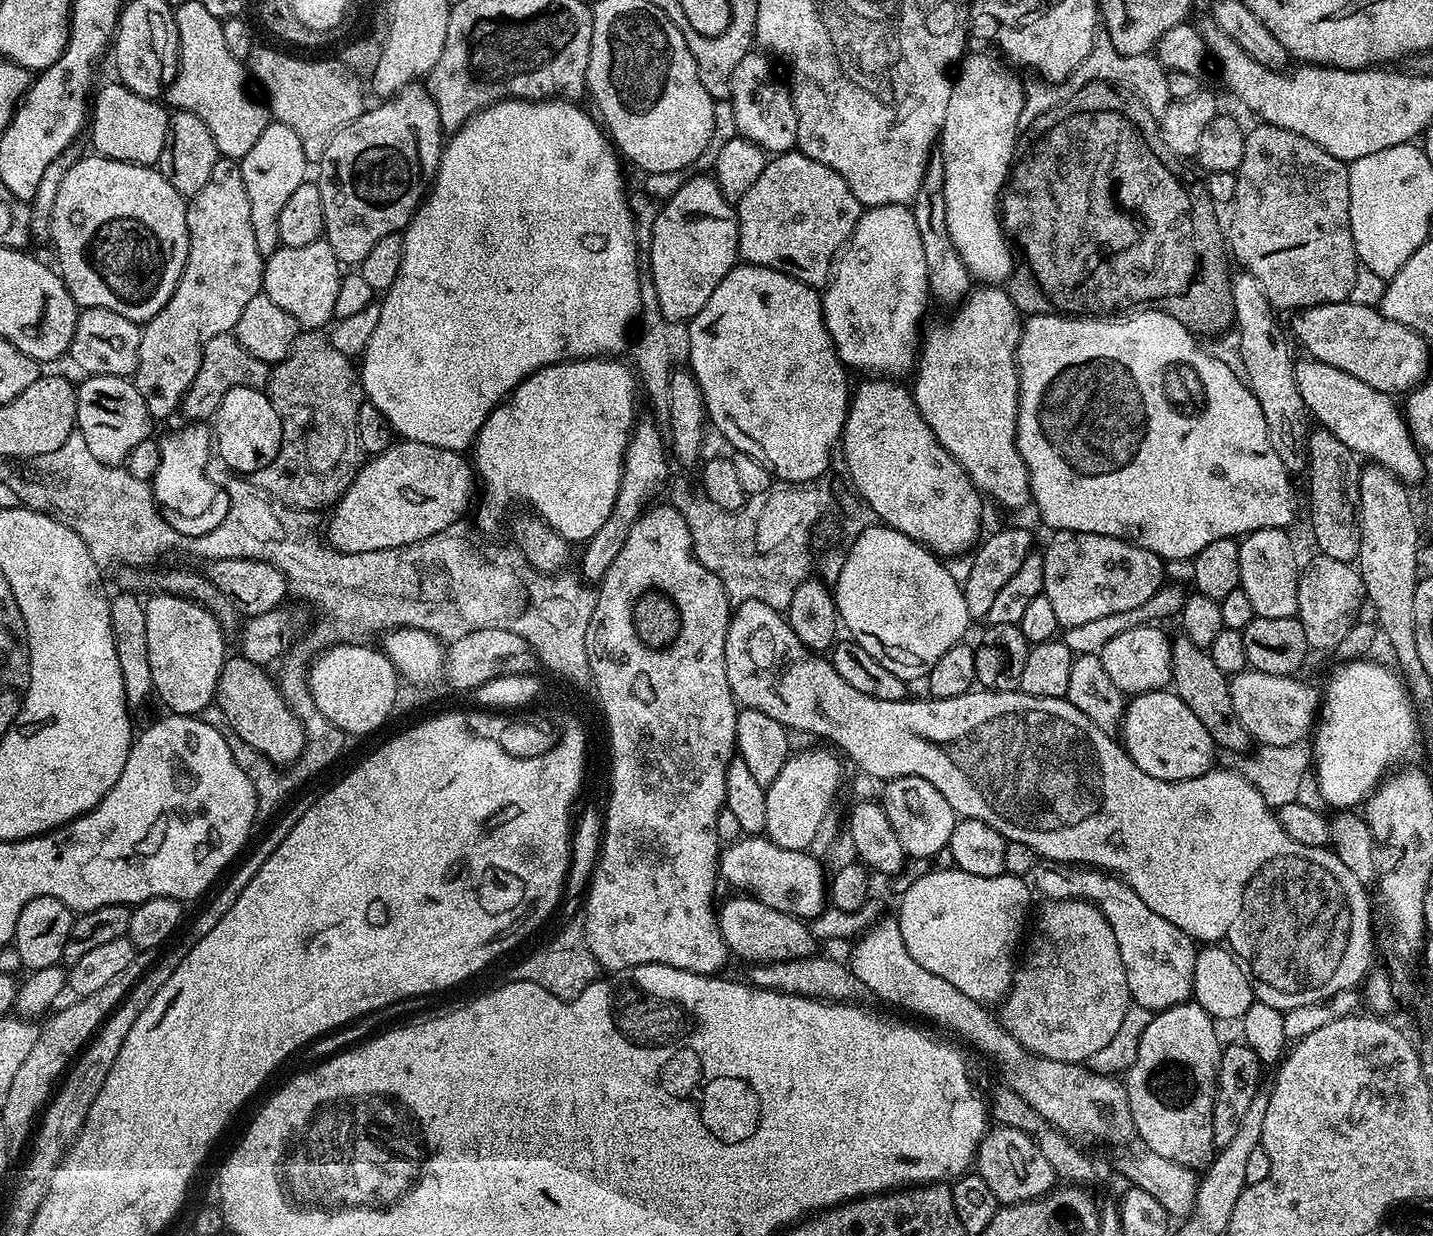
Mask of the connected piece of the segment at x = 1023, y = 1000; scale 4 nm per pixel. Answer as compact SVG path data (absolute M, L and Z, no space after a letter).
M1067 899L1049 900L1043 906L1028 944L1028 953L1025 956L1023 953L1022 963L1012 977L1012 989L999 1005L998 1023L1014 1034L1027 1052L1054 1058L1054 1062L1084 1064L1088 1056L1110 1042L1126 1016L1130 1005L1126 966L1122 966L1114 930L1096 905L1089 900Z

